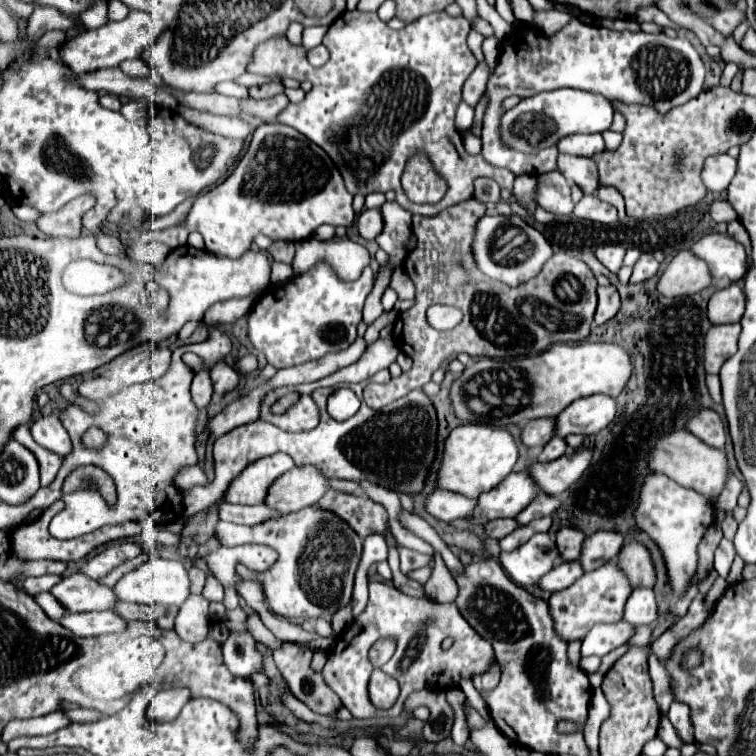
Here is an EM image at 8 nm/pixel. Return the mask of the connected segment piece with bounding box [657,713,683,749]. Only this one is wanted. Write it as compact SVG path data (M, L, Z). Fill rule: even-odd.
M662 713L657 736L669 748L681 749L683 743L678 736L676 729L671 725L666 713Z

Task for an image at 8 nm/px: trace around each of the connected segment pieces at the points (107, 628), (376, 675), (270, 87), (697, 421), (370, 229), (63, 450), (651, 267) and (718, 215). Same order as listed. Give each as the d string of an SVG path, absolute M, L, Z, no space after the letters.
M113 610L103 612L83 612L83 614L63 614L59 620L67 630L71 630L77 636L99 636L99 634L111 634L119 632L127 626L127 622L115 614Z
M373 670L371 682L369 682L369 696L371 702L379 708L391 708L399 696L399 684L391 676L387 676L383 670Z
M267 82L267 84L261 84L261 86L251 86L249 88L249 96L253 98L269 98L269 96L275 96L279 92L283 92L283 84L281 82Z
M699 410L693 418L687 420L685 428L713 448L725 446L725 440L727 440L725 426L715 410Z
M363 210L361 216L357 218L357 224L355 224L357 232L365 238L365 240L373 240L381 234L383 230L383 216L381 216L381 210Z
M43 416L35 420L31 424L31 436L39 446L57 454L59 458L67 458L71 454L71 438L57 416Z
M643 252L641 258L637 260L637 264L633 266L633 274L631 274L631 284L639 284L649 280L653 274L657 274L659 270L659 262L655 260L655 256L651 252Z
M715 200L711 204L711 218L715 222L731 222L737 218L737 212L733 210L733 206L727 200Z

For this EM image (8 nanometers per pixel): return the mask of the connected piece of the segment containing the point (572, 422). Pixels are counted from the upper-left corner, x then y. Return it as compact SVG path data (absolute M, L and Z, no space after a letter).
M587 396L569 404L555 418L555 434L597 434L615 418L615 400L611 396Z

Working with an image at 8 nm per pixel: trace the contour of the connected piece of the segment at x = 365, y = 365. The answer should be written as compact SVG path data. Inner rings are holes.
M391 338L387 340L377 340L373 342L367 352L351 366L347 368L341 368L329 376L325 376L323 380L319 382L313 382L313 384L303 384L303 394L315 390L315 388L321 388L321 386L337 386L337 384L355 384L355 382L363 382L363 380L369 380L373 374L377 374L379 370L383 368L389 368L391 362L395 362L399 354L399 348L395 346L395 342Z

